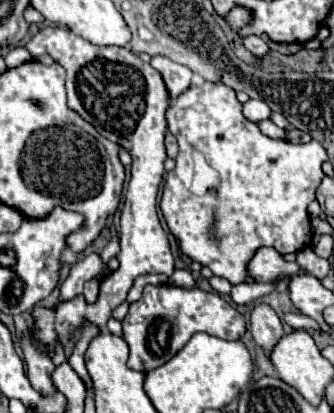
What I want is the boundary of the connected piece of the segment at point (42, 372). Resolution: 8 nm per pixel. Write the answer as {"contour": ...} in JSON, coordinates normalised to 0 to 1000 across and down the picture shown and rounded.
{"contour":[[[81,814],[63,833],[69,833],[75,872],[81,872],[81,915],[87,915],[93,935],[123,959],[159,959],[171,949],[171,939],[153,920],[153,901],[159,901],[153,872],[117,852],[117,843],[99,833],[93,814]]]}

